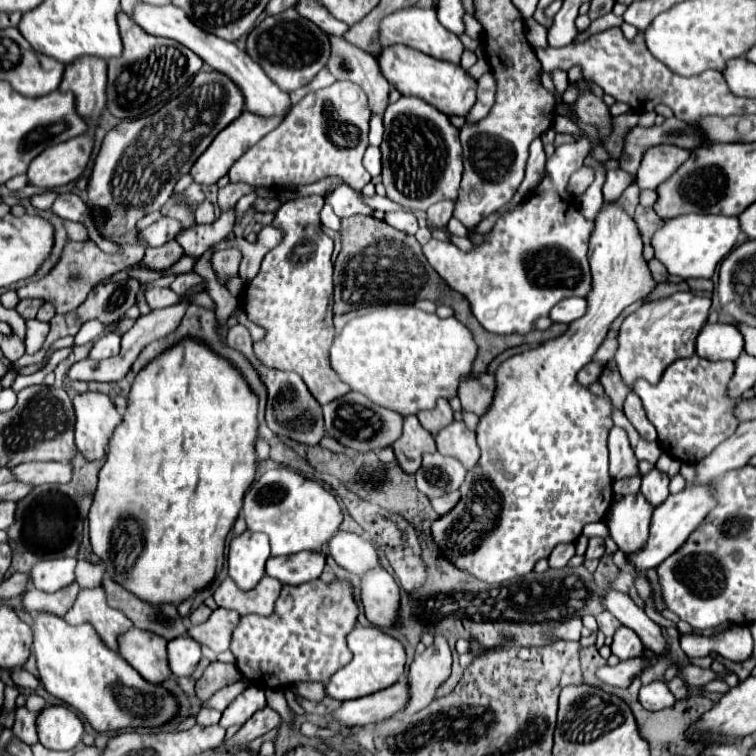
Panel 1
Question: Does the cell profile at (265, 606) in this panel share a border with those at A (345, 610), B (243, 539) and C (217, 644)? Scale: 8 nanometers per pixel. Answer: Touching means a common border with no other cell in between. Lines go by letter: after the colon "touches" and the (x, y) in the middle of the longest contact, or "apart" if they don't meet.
A: touches (269, 613)
B: touches (245, 589)
C: touches (230, 609)

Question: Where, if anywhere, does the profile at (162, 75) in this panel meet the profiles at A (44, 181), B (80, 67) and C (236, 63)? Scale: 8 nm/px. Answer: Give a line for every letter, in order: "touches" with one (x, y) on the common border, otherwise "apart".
A: apart
B: touches (106, 84)
C: touches (170, 39)

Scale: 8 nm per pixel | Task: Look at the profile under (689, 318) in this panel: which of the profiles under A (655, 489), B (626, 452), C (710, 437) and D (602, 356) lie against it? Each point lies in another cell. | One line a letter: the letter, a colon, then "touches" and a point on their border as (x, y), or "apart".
A: apart
B: apart
C: touches (663, 372)
D: touches (616, 348)

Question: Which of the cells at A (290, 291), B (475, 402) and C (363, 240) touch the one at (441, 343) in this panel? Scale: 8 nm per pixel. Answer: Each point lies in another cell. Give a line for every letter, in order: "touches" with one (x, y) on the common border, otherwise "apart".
A: touches (335, 371)
B: touches (461, 381)
C: touches (473, 338)

